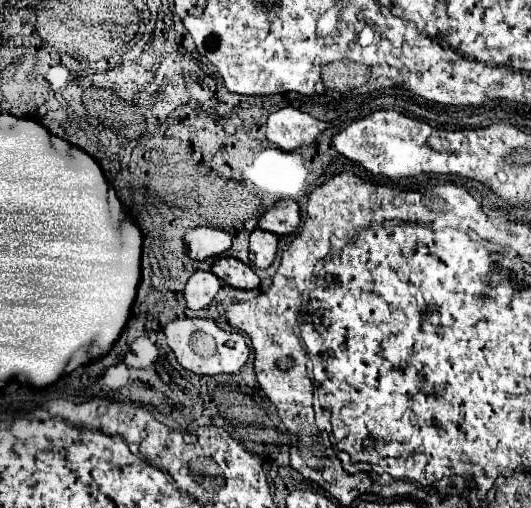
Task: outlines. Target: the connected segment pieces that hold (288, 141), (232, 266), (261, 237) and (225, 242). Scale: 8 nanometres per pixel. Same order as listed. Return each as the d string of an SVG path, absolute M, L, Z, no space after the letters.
M281 108L273 112L267 120L267 138L285 152L297 150L301 146L311 146L323 134L329 124L315 120L313 116L295 110L295 108Z
M223 256L219 258L213 268L211 268L223 282L227 282L233 288L241 288L241 290L253 290L259 288L261 280L259 276L253 272L253 268L249 264L243 264L237 258L229 258Z
M255 228L251 234L251 244L249 244L249 258L257 268L269 268L275 254L279 248L279 236L273 232Z
M193 228L185 234L185 246L191 260L207 260L217 258L231 248L231 236L217 228Z

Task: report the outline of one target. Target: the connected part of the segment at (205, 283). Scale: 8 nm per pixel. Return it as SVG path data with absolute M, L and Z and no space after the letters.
M197 270L187 286L185 286L185 300L191 310L201 310L213 302L217 292L221 290L221 280L213 272Z

